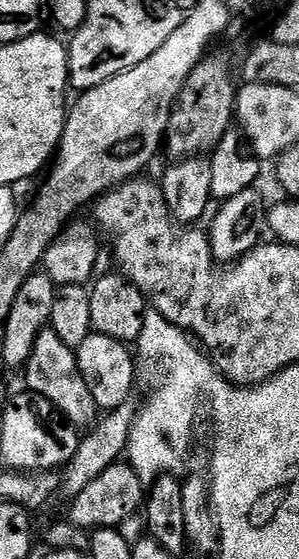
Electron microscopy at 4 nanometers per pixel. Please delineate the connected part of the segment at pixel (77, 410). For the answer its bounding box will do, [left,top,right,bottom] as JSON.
[24,326,99,428]

